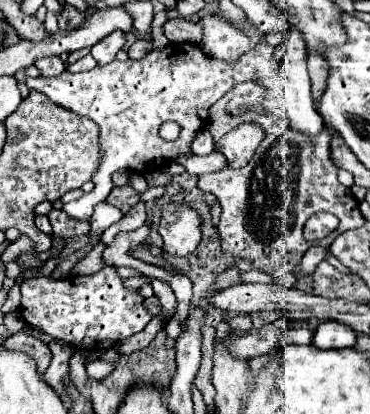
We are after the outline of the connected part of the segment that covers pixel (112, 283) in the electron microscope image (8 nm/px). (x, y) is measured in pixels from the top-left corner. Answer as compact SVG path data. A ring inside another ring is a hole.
M103 267L95 275L73 275L63 279L51 279L51 277L31 277L23 279L21 283L21 317L27 325L41 329L43 333L49 333L53 339L65 341L73 347L87 347L87 345L101 345L101 347L113 347L119 341L139 333L145 329L145 325L151 321L149 311L143 307L143 299L137 295L137 291L129 291L123 287L123 279L117 275L113 267Z

